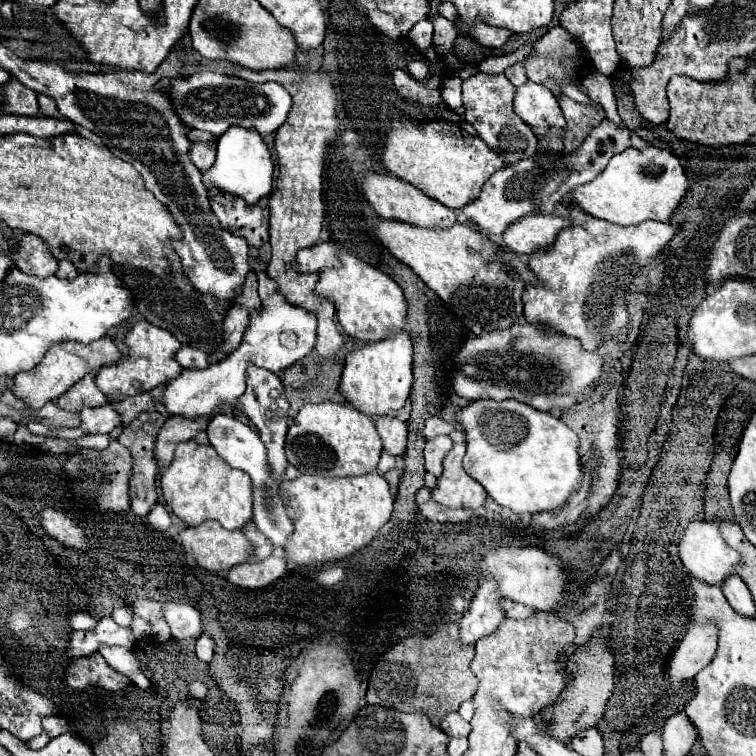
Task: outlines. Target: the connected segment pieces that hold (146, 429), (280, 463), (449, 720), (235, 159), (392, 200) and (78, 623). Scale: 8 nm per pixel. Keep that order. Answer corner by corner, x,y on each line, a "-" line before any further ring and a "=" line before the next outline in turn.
153,409
153,411
143,411
139,413
131,425
123,427
123,433
119,435
119,443
125,445
131,455
133,455
133,469
131,469
131,481
129,481
129,499
131,499
131,511
135,515
147,517
149,507
153,507
153,503
157,501
157,493
155,493
155,475
157,475
157,461
153,455
155,449
155,439
157,439
157,431
163,427
165,419
=
247,367
247,389
241,395
239,403
243,413
249,417
249,421
257,427
259,437
263,441
263,445
267,447
267,455
269,455
269,467
271,467
271,475
277,479
285,479
285,469
289,465
287,457
285,457
285,435
287,435
287,411
289,411
289,403
287,403
287,395
285,395
285,387
281,383
281,379
261,367
=
449,713
443,723
441,729
449,735
449,737
467,737
471,731
471,725
459,717
459,713
=
229,127
219,141
217,141
217,159
215,165
207,171
203,171
203,183
215,185
219,191
237,195
245,199
245,203
253,205
261,197
271,193
271,179
273,179
273,159
271,151
261,139
257,131
251,129
241,129
241,127
=
369,173
365,177
365,197
367,201
373,205
373,209
383,217
383,219
391,219
391,221
401,221
401,223
409,223
415,227
425,227
425,229
449,229
459,221
457,211
437,203
435,199
427,197
421,189
413,187
411,183
401,181
395,175
379,175
379,173
=
71,613
69,615
69,627
71,629
93,629
93,625
97,625
97,621
89,615
89,613

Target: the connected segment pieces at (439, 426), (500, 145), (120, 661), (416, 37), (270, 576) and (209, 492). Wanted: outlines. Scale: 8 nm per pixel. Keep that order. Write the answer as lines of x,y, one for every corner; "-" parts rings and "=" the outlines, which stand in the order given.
429,417
429,419
425,421
425,425
423,425
421,435
423,435
423,439
429,441
429,439
433,439
433,437
437,437
437,435
449,435
453,429
455,429
455,427
453,427
451,423
447,423
447,421
439,419
439,417
=
477,73
471,79
463,81
463,107
465,107
465,121
471,123
479,137
497,153
503,157
505,163
515,163
521,159
529,159
537,149
537,137
529,129
527,123
523,123
515,111
513,111
513,97
515,97
515,85
503,75
489,75
489,73
=
105,647
105,649
101,649
99,653
105,657
105,661
107,661
115,671
127,675
139,689
149,689
149,687
151,687
149,679
143,675
141,665
139,665
139,661
137,661
137,657
135,657
135,653
133,653
131,649
=
423,19
419,21
411,31
409,31
409,39
411,43
415,45
415,49
419,53
427,53
427,49
431,47
431,41
433,41
433,25
429,19
=
271,555
261,563
241,563
233,567
227,575
227,581
241,589
263,589
269,583
283,577
287,571
287,561
283,557
=
193,439
177,445
175,457
161,477
161,489
171,511
189,527
197,527
203,521
213,519
225,529
241,529
253,517
251,477
245,471
229,467
211,445
203,447

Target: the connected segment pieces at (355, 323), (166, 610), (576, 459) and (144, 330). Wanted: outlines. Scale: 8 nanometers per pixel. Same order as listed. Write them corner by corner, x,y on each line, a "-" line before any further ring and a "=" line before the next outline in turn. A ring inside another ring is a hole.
341,253
341,269
325,269
321,271
321,279
317,283
317,295
327,297
335,303
335,315
343,331
355,339
373,343
383,341
387,335
399,333
405,323
407,305
401,287
381,273
379,269
371,267
369,263
=
163,603
163,615
175,639
197,639
203,633
199,611
187,603
=
493,399
471,401
463,409
459,409
455,417
457,417
457,423
463,425
467,435
467,453
463,459
463,467
467,475
473,477
477,483
481,483
487,495
501,507
507,507
517,515
561,509
565,505
565,499
571,495
571,491
579,487
581,475
583,475
579,437
561,419
549,413
537,411
515,399
505,399
501,403
=
139,321
135,323
135,327
125,335
123,343
127,345
127,357
121,359
115,365
109,367
101,367
99,373
95,375
95,383
97,387
103,391
103,395
109,401
117,401
123,397
133,397
145,391
151,391
153,387
167,383
171,379
175,379
183,367
173,359
173,355
179,351
181,343
177,341
175,335
171,335
169,331
163,331
161,327
155,327
147,321

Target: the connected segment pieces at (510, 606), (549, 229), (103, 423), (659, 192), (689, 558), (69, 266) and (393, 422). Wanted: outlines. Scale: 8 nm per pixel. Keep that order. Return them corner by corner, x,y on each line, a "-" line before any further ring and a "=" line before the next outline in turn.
503,599
503,609
505,609
505,615
513,617
513,619
527,619
535,613
531,607
521,605
517,601
511,601
511,599
=
525,215
505,229
503,243
517,255
531,255
537,249
549,247
565,227
569,227
569,221
557,215
=
111,403
99,405
99,407
85,407
79,411
79,417
83,421
81,429
87,433
111,433
115,427
121,427
121,415
113,409
=
629,147
623,153
611,157
605,171
591,183
571,191
571,201
597,219
615,225
637,225
647,219
669,221
685,197
687,187
687,175
673,153
657,147
647,147
643,151
=
691,521
685,531
683,537
679,541
679,559
683,563
683,567
693,573
695,577
699,577
705,583
713,583
719,585
723,583
723,579
727,579
729,573
735,571
735,565
739,563
739,555
737,551
733,551
721,537
721,533
717,531
717,525
713,521
=
63,259
63,261
59,261
59,269
57,269
55,275
57,275
59,279
75,279
77,269
75,269
73,263
69,263
67,259
=
385,415
375,419
375,427
379,431
379,437
383,441
383,449
391,455
403,455
407,447
407,425
399,421
397,417

